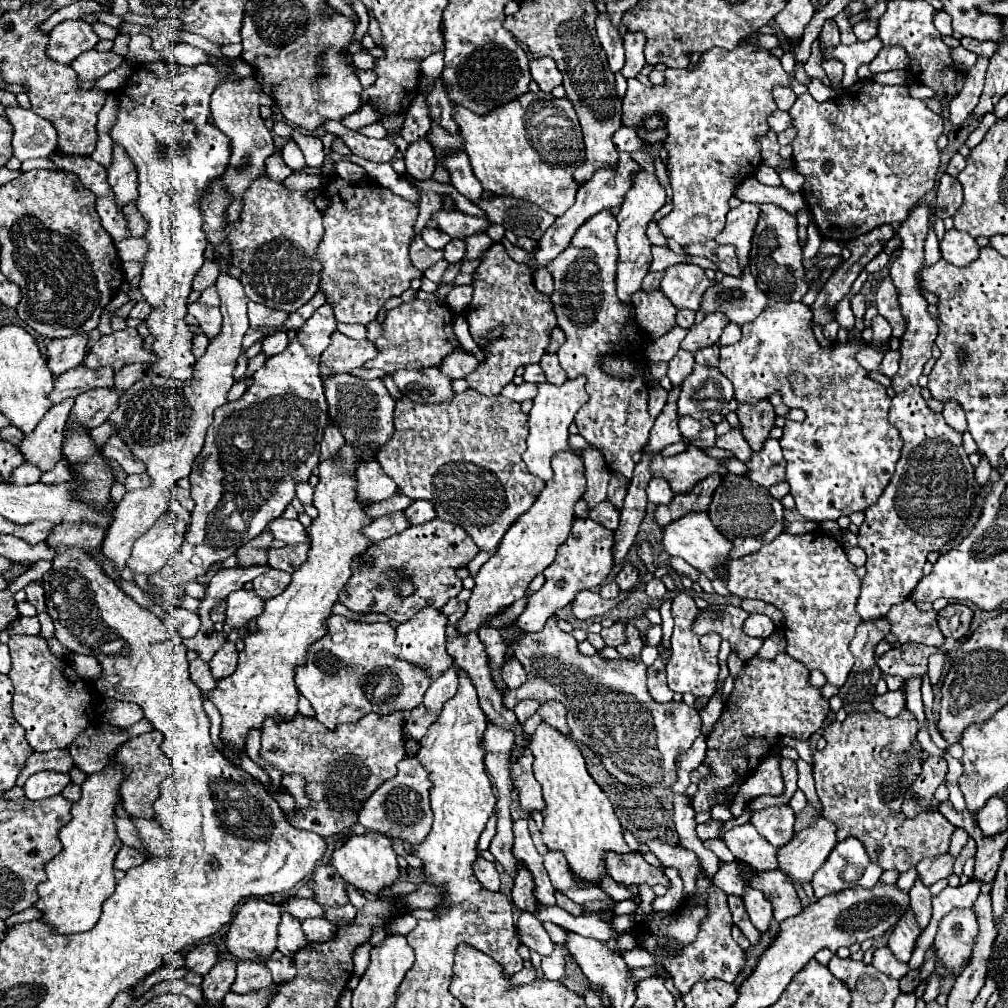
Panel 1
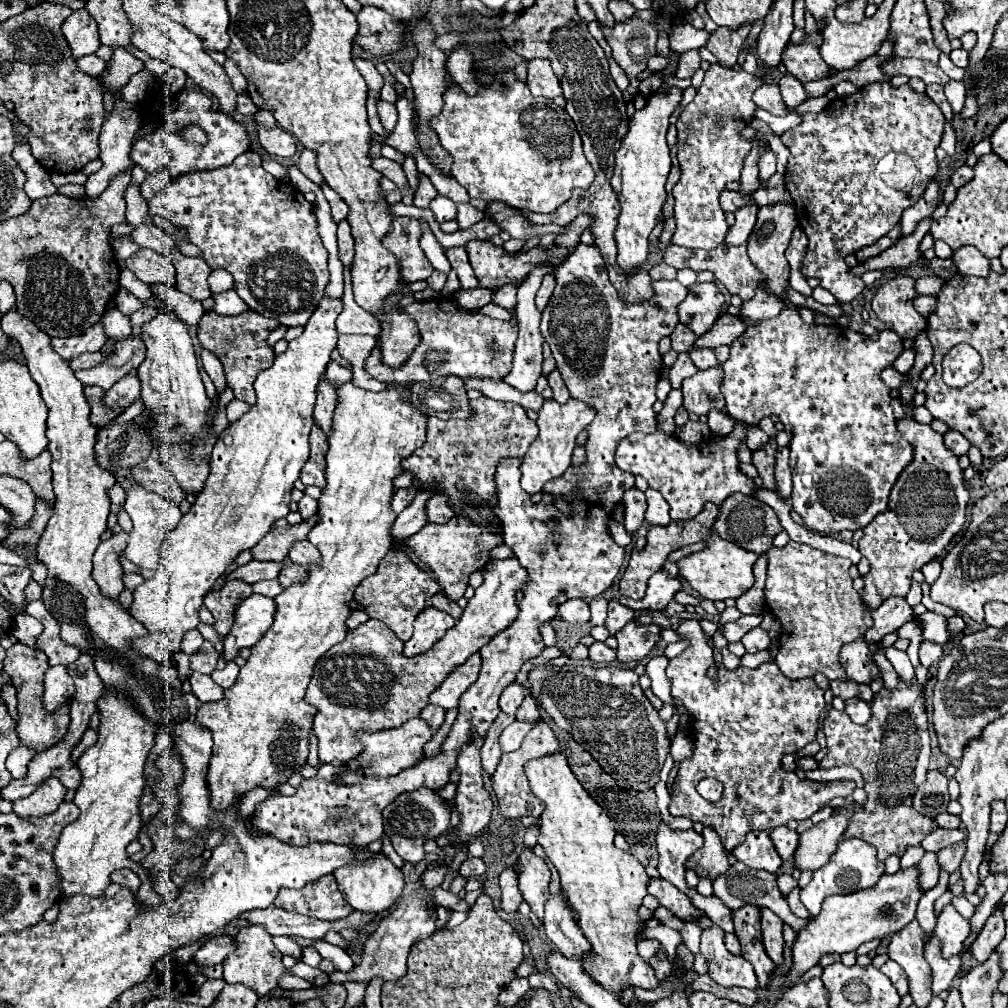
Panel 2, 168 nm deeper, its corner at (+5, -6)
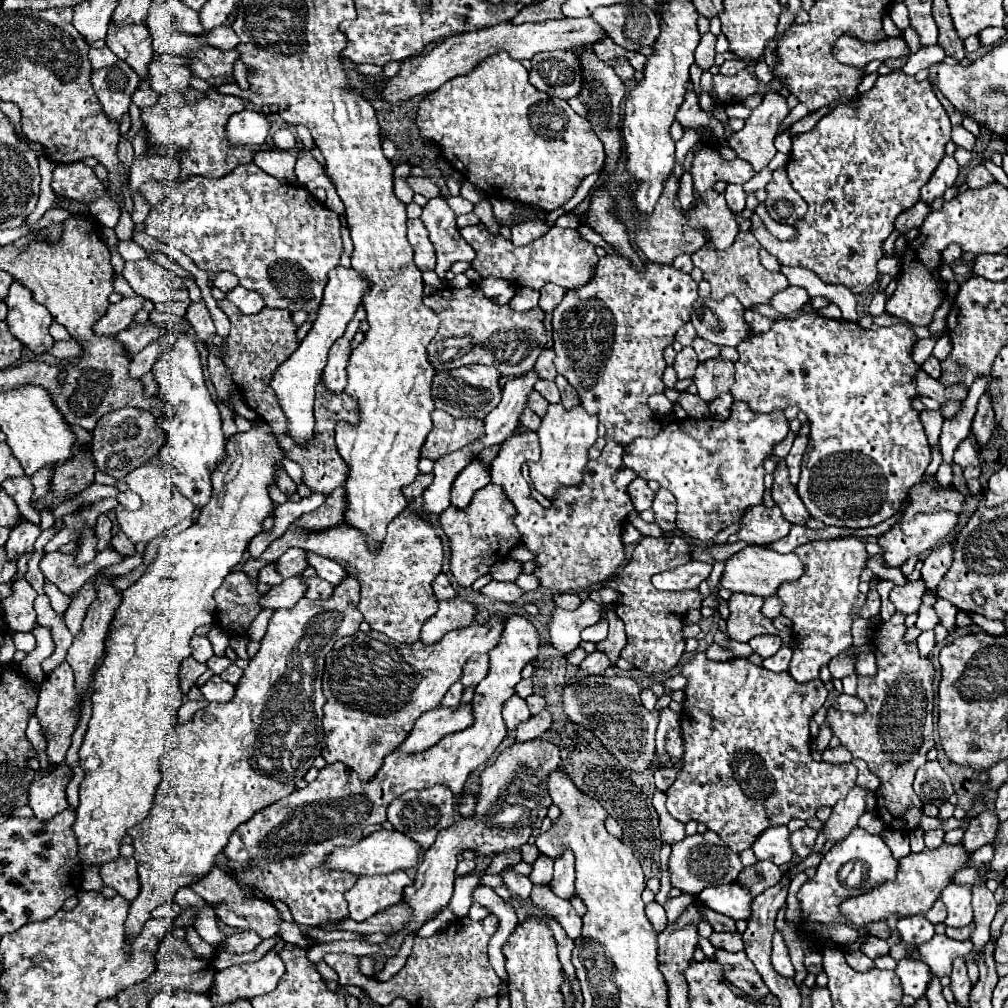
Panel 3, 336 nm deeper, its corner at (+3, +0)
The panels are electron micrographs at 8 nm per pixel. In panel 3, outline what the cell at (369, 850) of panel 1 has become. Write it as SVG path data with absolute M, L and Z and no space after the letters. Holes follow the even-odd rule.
M402 870L384 876L358 878L356 886L346 892L350 918L356 922L364 922L374 914L402 902L404 888L412 884L414 882Z

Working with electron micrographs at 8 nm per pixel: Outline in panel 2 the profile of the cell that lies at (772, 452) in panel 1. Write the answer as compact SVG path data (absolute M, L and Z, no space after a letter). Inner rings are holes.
M788 446L776 450L774 478L776 478L776 492L778 492L778 496L790 498L790 492L792 492L792 474L790 474L790 468L788 468Z

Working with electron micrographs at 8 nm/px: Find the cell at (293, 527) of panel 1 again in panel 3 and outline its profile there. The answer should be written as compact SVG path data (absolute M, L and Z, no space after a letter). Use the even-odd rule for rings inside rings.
M310 552L308 556L310 556L310 566L316 570L316 574L328 580L332 586L338 586L346 578L346 572L336 562L330 562L328 558L320 558L318 554L310 554Z

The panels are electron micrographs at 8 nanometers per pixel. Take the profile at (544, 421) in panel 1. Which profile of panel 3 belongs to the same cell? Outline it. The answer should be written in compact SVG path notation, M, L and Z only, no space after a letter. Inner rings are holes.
M560 404L548 406L548 412L542 418L542 424L538 428L542 456L538 462L528 462L532 486L540 494L544 494L548 500L554 500L556 492L562 486L582 484L584 466L588 464L588 450L598 440L598 428L596 426L598 426L598 418L594 418L592 414L586 414L586 410L582 406L576 406L574 410L566 410Z

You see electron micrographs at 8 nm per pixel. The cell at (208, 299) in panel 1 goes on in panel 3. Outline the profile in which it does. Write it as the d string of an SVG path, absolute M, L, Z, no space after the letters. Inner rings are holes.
M236 286L234 290L230 290L228 292L228 300L234 302L240 308L242 314L258 314L258 310L262 310L266 306L258 292L246 290L242 286Z

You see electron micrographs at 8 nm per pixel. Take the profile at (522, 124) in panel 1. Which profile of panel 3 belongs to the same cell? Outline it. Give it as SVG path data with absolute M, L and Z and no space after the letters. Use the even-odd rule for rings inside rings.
M504 50L482 60L472 72L442 84L434 94L424 96L418 108L416 126L420 136L434 142L440 148L442 158L468 182L484 190L484 194L536 204L546 212L566 204L578 184L588 174L600 172L606 160L604 146L590 122L580 118L566 100L538 92L528 82L528 70Z

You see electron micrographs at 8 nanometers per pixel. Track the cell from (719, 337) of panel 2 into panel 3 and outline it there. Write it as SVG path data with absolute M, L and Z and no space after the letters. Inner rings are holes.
M746 310L744 318L746 318L746 322L754 328L754 332L758 332L758 334L768 332L770 326L774 324L772 318L766 318L766 316L762 316L762 314L758 314L758 312L752 312L752 310Z

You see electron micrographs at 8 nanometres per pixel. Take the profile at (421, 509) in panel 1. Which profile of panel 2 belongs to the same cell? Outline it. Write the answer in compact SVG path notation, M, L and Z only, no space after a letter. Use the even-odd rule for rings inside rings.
M432 496L426 502L426 516L428 516L428 522L444 524L454 516L454 512L448 508L448 502L444 496Z

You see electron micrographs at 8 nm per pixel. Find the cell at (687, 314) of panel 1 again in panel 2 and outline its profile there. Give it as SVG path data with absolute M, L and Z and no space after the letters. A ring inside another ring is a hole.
M678 324L678 326L674 328L674 332L670 334L670 338L672 338L672 348L674 348L676 352L688 352L690 346L694 344L694 340L696 340L696 334L692 334L688 326Z

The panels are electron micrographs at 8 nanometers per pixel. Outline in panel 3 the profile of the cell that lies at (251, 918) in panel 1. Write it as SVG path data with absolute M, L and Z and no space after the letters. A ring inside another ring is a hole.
M270 950L262 960L254 964L230 966L216 972L210 1000L214 1004L232 1004L236 1000L252 1000L254 996L268 994L276 988L284 974L280 956Z

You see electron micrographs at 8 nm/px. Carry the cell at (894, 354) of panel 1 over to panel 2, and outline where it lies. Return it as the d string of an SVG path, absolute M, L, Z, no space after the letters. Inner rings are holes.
M904 350L904 352L894 360L892 368L902 374L902 372L908 372L908 368L912 368L912 364L914 364L914 352L912 352L912 350Z

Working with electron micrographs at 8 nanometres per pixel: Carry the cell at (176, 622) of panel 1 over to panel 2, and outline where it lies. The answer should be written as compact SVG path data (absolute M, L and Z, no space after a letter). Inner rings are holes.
M188 630L188 632L184 634L182 642L180 642L180 648L182 648L182 652L186 652L186 654L192 654L192 652L200 650L202 642L204 642L204 638L200 636L200 632L198 632L198 630Z

